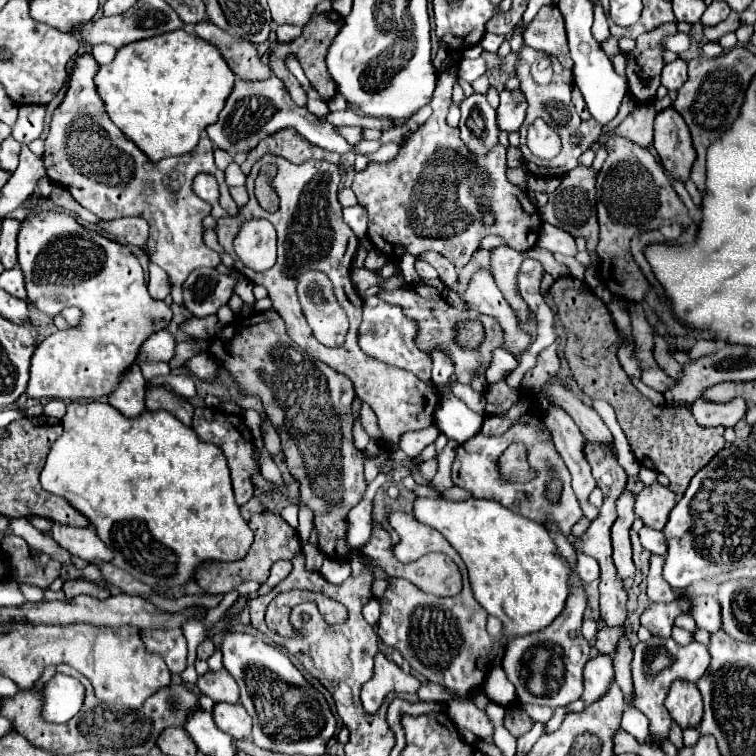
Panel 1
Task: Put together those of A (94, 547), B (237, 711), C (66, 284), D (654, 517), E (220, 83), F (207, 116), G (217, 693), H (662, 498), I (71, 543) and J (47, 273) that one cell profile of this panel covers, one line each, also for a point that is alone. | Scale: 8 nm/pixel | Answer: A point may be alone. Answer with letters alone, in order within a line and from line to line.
A I
B
C J
D H
E F
G

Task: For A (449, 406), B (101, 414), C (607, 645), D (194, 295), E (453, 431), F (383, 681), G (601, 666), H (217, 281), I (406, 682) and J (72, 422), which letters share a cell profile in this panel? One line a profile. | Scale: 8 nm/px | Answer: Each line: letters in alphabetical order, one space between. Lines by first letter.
A E
B J
C
D H
F I
G

